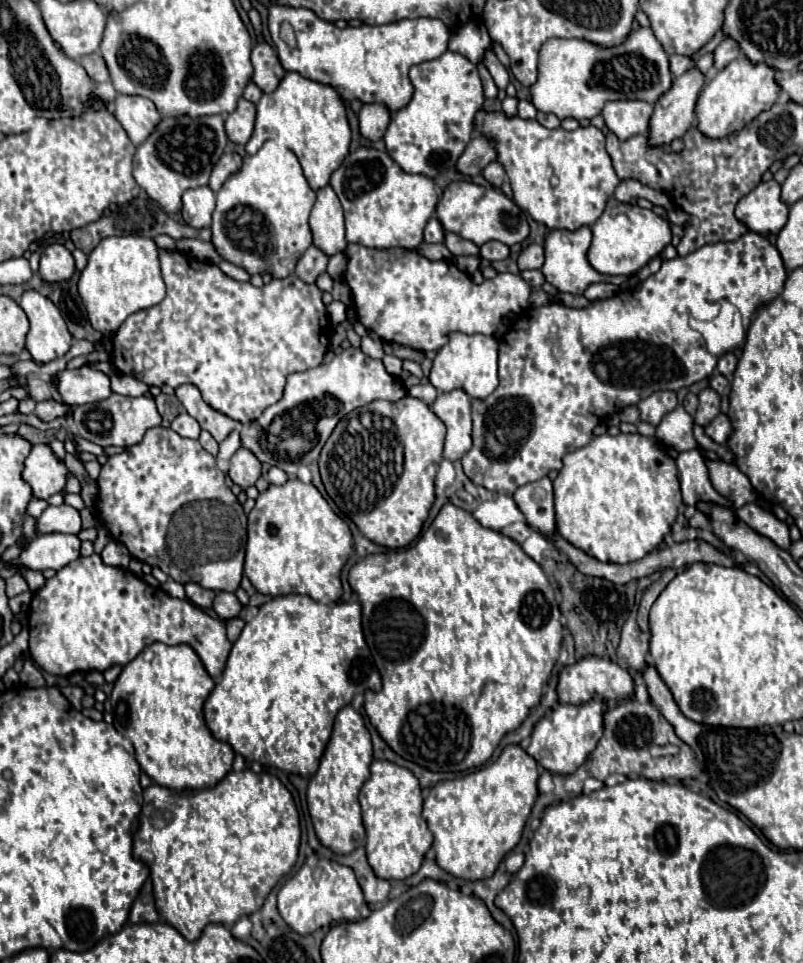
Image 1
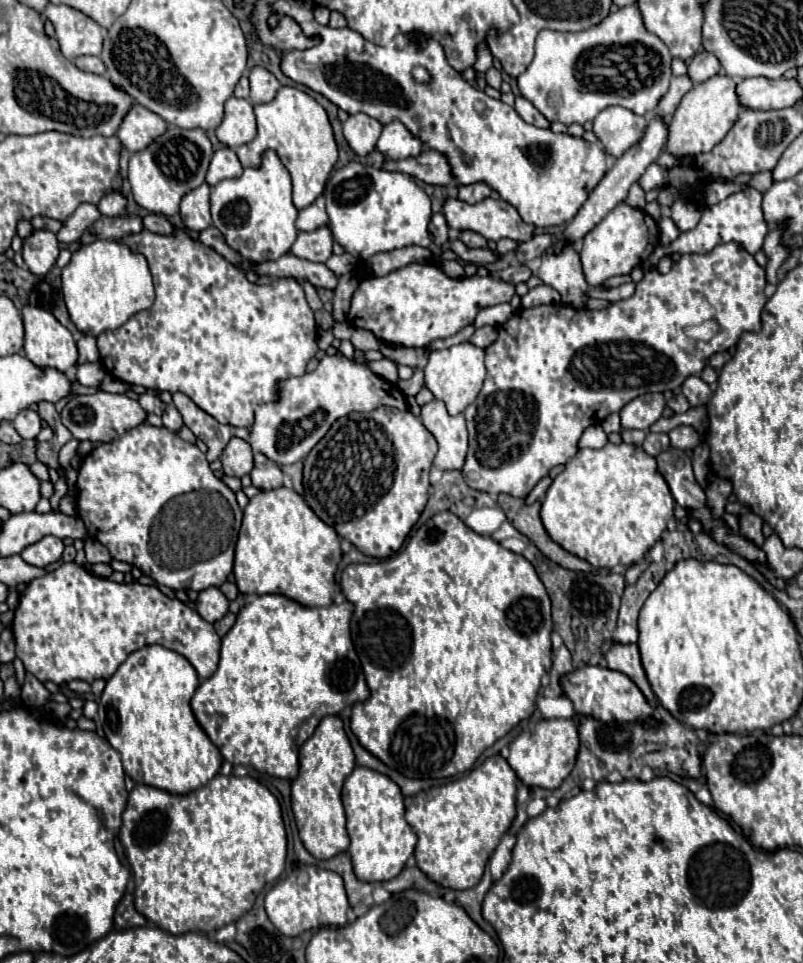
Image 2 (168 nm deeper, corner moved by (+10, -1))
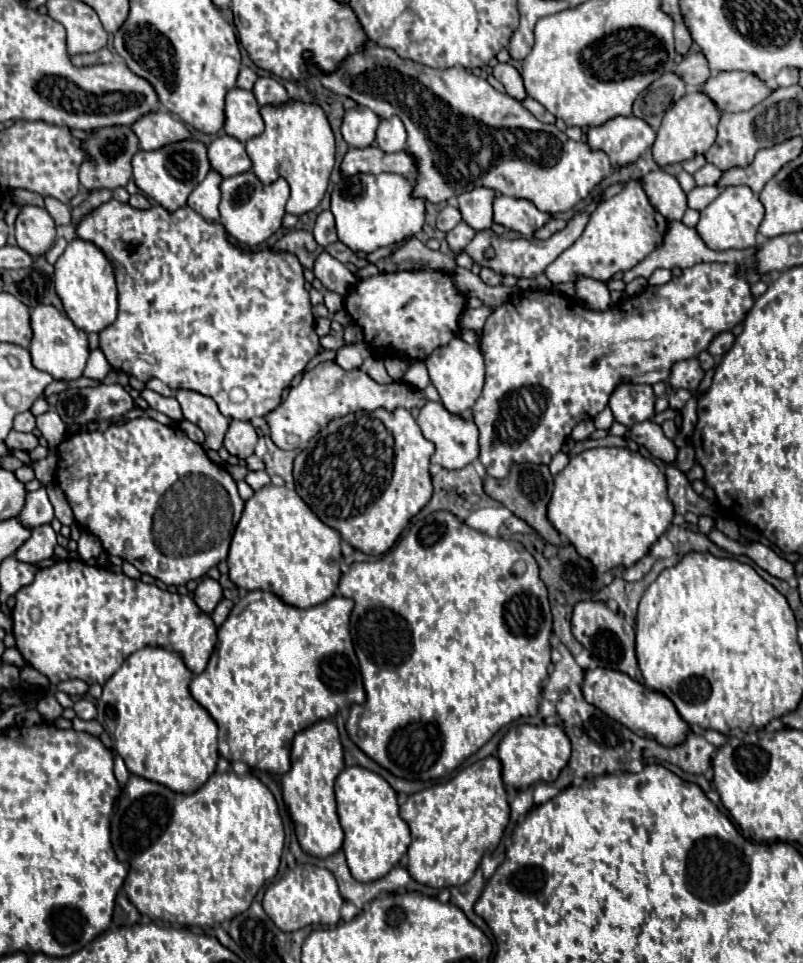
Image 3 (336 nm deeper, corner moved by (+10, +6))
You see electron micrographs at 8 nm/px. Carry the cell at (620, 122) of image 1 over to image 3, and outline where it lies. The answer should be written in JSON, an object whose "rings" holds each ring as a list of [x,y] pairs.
{"rings":[[[616,116],[588,130],[588,144],[594,150],[604,150],[612,166],[626,166],[652,146],[656,134],[636,116]]]}

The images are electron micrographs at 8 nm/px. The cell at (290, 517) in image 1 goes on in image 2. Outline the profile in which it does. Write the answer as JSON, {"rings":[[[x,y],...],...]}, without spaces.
{"rings":[[[286,487],[260,491],[244,509],[234,556],[240,593],[280,593],[304,607],[330,607],[340,563],[340,537],[312,513],[306,501]]]}

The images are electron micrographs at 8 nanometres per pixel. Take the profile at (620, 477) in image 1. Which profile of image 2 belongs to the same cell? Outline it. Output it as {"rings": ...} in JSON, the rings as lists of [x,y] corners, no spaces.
{"rings":[[[608,443],[602,449],[582,449],[566,463],[566,469],[546,491],[540,515],[548,535],[568,553],[588,561],[596,569],[612,569],[616,565],[640,561],[644,553],[660,539],[668,519],[674,515],[674,497],[664,477],[660,477],[656,471],[654,457],[628,443]]]}

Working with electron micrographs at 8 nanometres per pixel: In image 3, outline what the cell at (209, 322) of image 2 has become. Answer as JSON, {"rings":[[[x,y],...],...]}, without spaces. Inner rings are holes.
{"rings":[[[110,200],[96,208],[86,220],[76,226],[76,234],[84,240],[94,242],[112,262],[116,282],[118,282],[118,318],[112,326],[104,328],[100,332],[100,350],[108,358],[110,366],[114,370],[126,372],[130,376],[136,376],[138,380],[146,382],[148,378],[160,378],[164,384],[168,384],[172,390],[194,390],[200,392],[208,398],[212,398],[220,412],[226,418],[236,418],[236,420],[252,420],[258,416],[266,416],[270,410],[274,410],[280,400],[284,388],[292,382],[296,374],[300,374],[306,364],[318,354],[320,350],[320,340],[314,332],[314,316],[312,316],[312,304],[308,300],[308,292],[304,290],[304,276],[302,276],[302,266],[294,254],[274,254],[270,250],[260,250],[260,252],[250,252],[242,254],[226,236],[226,230],[220,224],[206,222],[202,216],[198,216],[192,208],[182,206],[176,212],[164,210],[162,206],[152,206],[150,210],[136,210],[130,204],[120,204],[116,200]],[[232,388],[242,388],[246,392],[246,400],[240,404],[234,404],[230,400],[230,390]]]}

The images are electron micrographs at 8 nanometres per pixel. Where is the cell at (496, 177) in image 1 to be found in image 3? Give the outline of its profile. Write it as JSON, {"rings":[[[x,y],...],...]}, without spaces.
{"rings":[[[480,186],[476,190],[458,196],[458,210],[474,230],[486,230],[492,226],[492,200],[494,192]]]}

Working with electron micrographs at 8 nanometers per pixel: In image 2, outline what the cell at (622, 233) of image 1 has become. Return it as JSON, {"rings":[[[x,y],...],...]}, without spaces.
{"rings":[[[626,203],[616,205],[586,237],[582,243],[580,263],[584,277],[590,287],[602,287],[606,279],[614,275],[626,275],[636,265],[640,265],[652,249],[658,245],[658,225],[656,221],[640,209],[634,209]]]}

